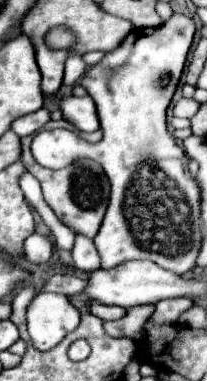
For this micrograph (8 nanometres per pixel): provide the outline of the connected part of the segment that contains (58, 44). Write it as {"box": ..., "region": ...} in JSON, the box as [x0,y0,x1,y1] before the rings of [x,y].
{"box":[46,26,75,49],"region":[[[65,26],[52,28],[46,34],[46,43],[52,49],[68,49],[74,44],[75,38],[73,32],[70,32]]]}

